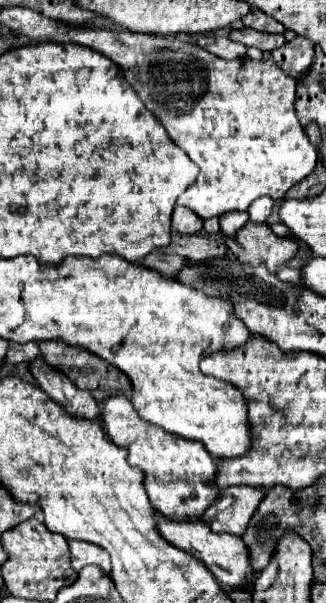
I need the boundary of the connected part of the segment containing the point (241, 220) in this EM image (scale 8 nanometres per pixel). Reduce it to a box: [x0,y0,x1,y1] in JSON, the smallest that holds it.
[220,212,248,236]

